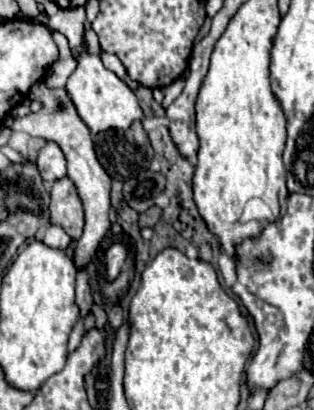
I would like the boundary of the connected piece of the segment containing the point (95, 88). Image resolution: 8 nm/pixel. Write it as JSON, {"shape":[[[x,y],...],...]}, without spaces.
{"shape":[[[96,52],[86,54],[78,60],[78,68],[68,78],[66,90],[72,98],[72,102],[76,104],[80,118],[86,122],[86,126],[90,128],[92,134],[106,132],[106,130],[126,130],[126,128],[130,128],[130,124],[134,120],[144,118],[142,108],[140,108],[134,92],[114,72],[110,72],[102,64],[100,54],[96,54]]]}

